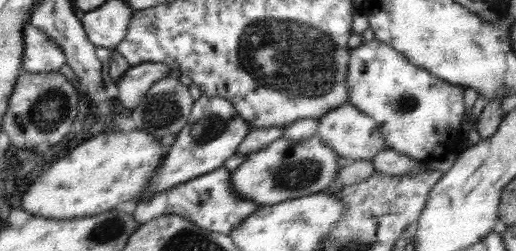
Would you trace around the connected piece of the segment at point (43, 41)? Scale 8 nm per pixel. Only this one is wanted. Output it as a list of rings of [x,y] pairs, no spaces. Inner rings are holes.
[[[27,24],[25,48],[22,71],[54,72],[65,65],[65,51],[38,26]]]

